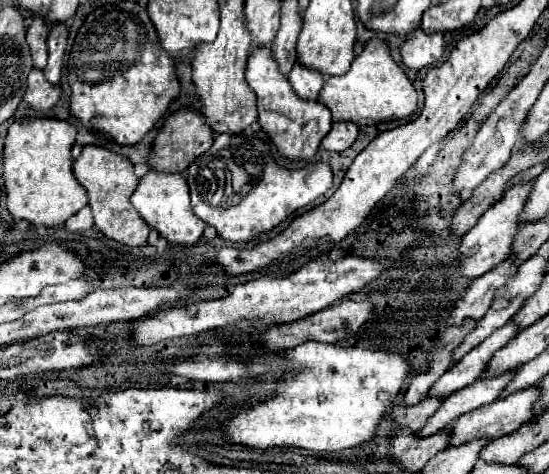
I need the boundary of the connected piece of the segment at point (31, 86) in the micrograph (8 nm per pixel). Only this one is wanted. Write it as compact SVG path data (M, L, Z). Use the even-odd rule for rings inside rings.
M31 71L21 107L29 107L29 109L37 109L37 111L51 109L59 101L59 97L61 97L61 89L49 87L49 83L45 83L45 79L43 79L43 71Z

